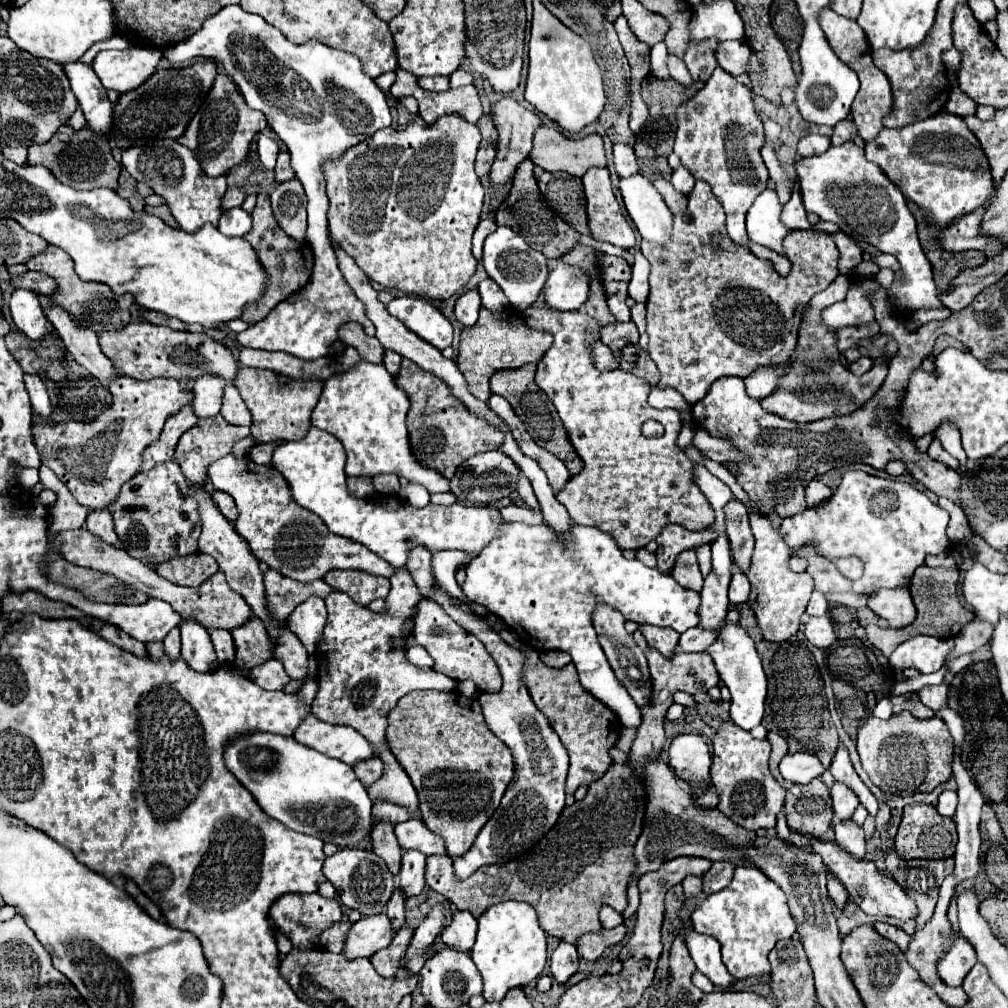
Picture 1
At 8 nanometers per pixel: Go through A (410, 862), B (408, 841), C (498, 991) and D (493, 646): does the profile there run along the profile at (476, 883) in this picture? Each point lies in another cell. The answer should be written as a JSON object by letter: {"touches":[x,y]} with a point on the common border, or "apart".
{"A":{"touches":[424,871]},"B":{"touches":[436,855]},"C":{"touches":[518,901]},"D":{"touches":[508,860]}}

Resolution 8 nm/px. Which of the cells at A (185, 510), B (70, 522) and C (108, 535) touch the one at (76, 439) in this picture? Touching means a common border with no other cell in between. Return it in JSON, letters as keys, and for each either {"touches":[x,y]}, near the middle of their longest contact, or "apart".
{"A":{"touches":[121,488]},"B":{"touches":[65,486]},"C":{"touches":[98,509]}}

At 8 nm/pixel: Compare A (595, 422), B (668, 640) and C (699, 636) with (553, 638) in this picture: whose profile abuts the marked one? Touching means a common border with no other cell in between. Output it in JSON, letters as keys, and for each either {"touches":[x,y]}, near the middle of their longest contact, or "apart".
{"A":{"touches":[601,530]},"B":{"touches":[662,626]},"C":{"touches":[689,628]}}

